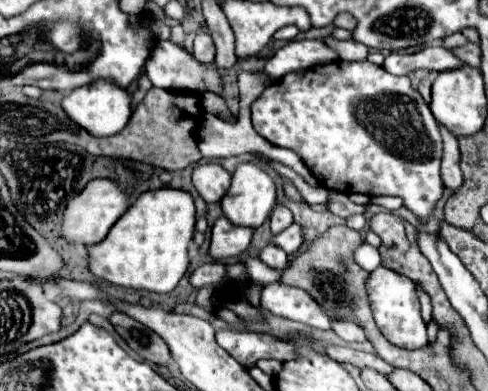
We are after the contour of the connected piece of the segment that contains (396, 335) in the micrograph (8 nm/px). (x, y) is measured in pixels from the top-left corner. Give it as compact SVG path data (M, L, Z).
M386 266L376 268L374 272L370 272L368 278L368 296L370 296L370 306L374 312L374 320L380 328L380 332L396 346L414 350L420 348L428 342L428 334L426 334L426 322L420 316L420 302L416 296L416 288L414 282L404 276L398 274Z

